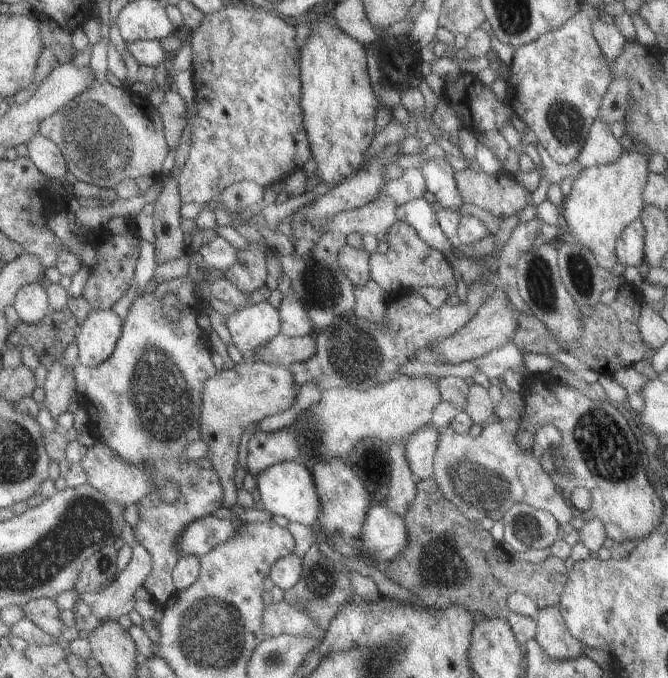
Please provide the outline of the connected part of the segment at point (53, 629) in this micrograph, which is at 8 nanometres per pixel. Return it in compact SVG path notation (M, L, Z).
M44 597L31 600L24 607L24 611L28 619L54 636L62 636L62 630L67 627L60 618L62 610L55 598Z

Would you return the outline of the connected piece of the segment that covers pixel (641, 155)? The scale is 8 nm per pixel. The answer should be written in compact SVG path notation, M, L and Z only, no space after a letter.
M623 149L621 155L608 164L583 168L560 206L561 237L588 248L607 271L611 272L617 262L617 238L628 224L639 218L645 207L643 192L650 174L649 155L640 149Z

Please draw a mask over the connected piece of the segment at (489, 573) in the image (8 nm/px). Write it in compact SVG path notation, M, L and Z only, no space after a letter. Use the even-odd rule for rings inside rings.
M432 477L418 481L414 500L403 517L408 531L407 547L394 559L386 562L384 573L390 580L397 582L402 588L406 588L408 592L420 598L424 605L442 608L447 605L460 605L472 614L482 612L485 618L500 617L502 619L509 614L507 598L513 592L531 598L540 609L559 603L568 574L563 560L551 554L541 563L521 561L522 566L510 566L511 555L506 556L506 551L502 550L500 543L494 542L490 531L462 515L454 503L445 499Z

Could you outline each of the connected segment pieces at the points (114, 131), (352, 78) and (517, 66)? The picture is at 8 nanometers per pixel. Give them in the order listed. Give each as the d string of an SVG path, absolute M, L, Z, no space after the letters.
M98 78L93 85L86 91L84 91L80 96L77 96L72 102L69 102L66 106L62 107L62 110L59 110L57 113L54 113L52 116L45 118L41 124L41 133L49 139L52 139L54 142L57 142L60 145L60 148L64 151L66 158L69 162L69 167L71 172L80 180L87 183L95 184L96 186L101 186L105 189L116 189L117 186L123 181L128 180L129 178L140 179L145 177L148 179L153 179L157 177L162 177L162 166L170 154L170 144L167 139L167 132L165 131L165 122L163 121L163 116L161 115L160 109L155 108L154 104L151 103L150 97L144 97L140 94L133 92L132 89L128 88L126 84L123 84L121 87L116 87L114 84L110 84L107 80L102 80Z
M326 16L325 18L320 18L315 22L309 24L311 26L311 35L308 36L306 42L301 46L301 60L300 68L302 68L302 107L303 107L303 124L307 129L307 136L310 138L311 152L313 158L317 164L317 181L324 181L332 187L338 183L342 183L356 174L357 171L362 166L364 159L368 155L367 150L369 149L370 143L375 139L375 134L378 131L377 124L375 121L375 116L377 110L380 108L380 103L376 94L372 89L372 84L370 83L370 77L368 76L368 69L366 64L366 49L364 44L359 40L354 40L348 33L345 33L331 17Z
M584 1L582 3L582 8L574 16L572 16L571 19L568 19L563 25L561 25L560 28L544 33L534 42L515 49L512 57L512 63L508 66L508 74L506 75L506 100L510 102L510 106L516 114L518 125L520 125L521 128L528 128L534 131L534 134L538 137L540 146L543 146L548 151L548 154L550 154L550 156L552 156L554 161L558 164L568 164L580 154L580 151L582 150L588 136L588 129L592 126L592 123L596 120L596 117L599 116L600 105L604 93L607 91L607 88L610 86L613 79L611 68L605 59L603 52L600 50L599 44L596 42L592 32L592 25L595 23L596 19L600 19L599 8L591 5L588 1Z

